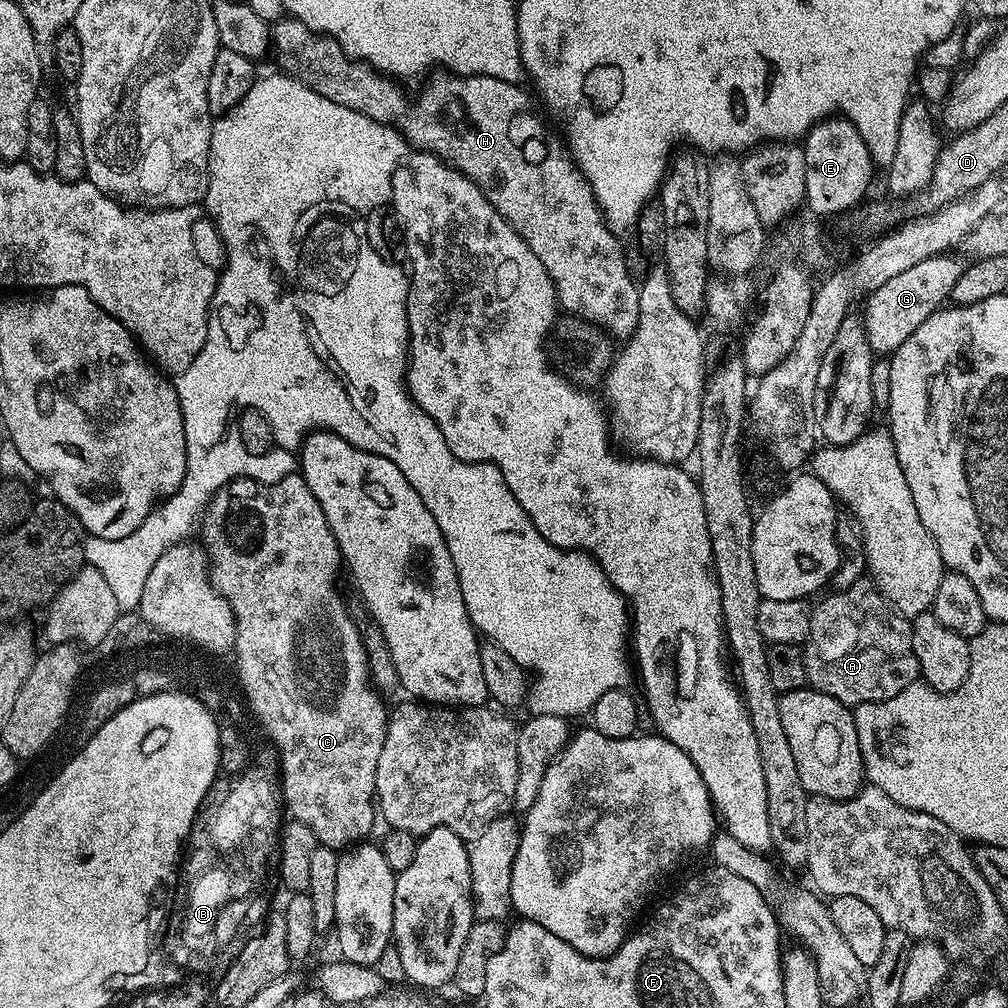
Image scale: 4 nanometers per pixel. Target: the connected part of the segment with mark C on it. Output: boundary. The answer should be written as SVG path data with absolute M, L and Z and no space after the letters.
M293 474L293 476L284 476L281 480L276 480L273 484L263 484L260 478L241 478L232 480L225 488L220 488L212 496L212 501L205 508L203 517L198 525L198 536L200 532L199 543L202 545L203 551L206 553L207 563L210 565L210 575L212 577L212 585L220 591L220 595L226 598L226 602L232 607L232 613L236 616L236 647L234 649L234 657L236 656L236 668L240 671L238 677L239 687L242 689L243 699L246 701L247 707L250 709L251 715L264 727L263 735L267 737L270 743L279 752L280 779L283 783L283 807L286 809L287 815L293 820L302 822L306 826L310 826L312 833L316 835L317 841L325 848L335 848L337 850L347 849L349 846L355 845L357 842L363 841L365 838L372 836L372 823L378 814L377 805L374 803L376 798L376 775L378 774L378 757L382 755L382 746L386 738L386 730L388 729L388 717L390 715L389 705L384 705L384 700L379 691L374 687L370 679L370 669L368 666L368 651L364 648L364 636L358 625L352 621L352 616L348 613L348 604L344 601L344 596L340 593L340 588L336 585L336 579L340 576L340 568L342 572L342 557L340 547L334 538L334 534L330 530L330 522L326 522L326 514L322 514L322 506L318 502L318 498L314 498L314 494L310 490L310 486L306 484L303 476Z

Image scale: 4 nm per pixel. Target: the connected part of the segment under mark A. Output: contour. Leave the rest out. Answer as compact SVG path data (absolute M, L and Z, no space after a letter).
M861 578L854 586L841 588L831 593L819 605L812 609L812 625L810 635L804 641L804 661L808 684L822 694L830 694L838 702L855 706L871 700L894 698L906 686L917 683L921 679L920 663L914 654L912 641L912 625L909 617L901 616L895 611L888 599L876 589L870 578Z

